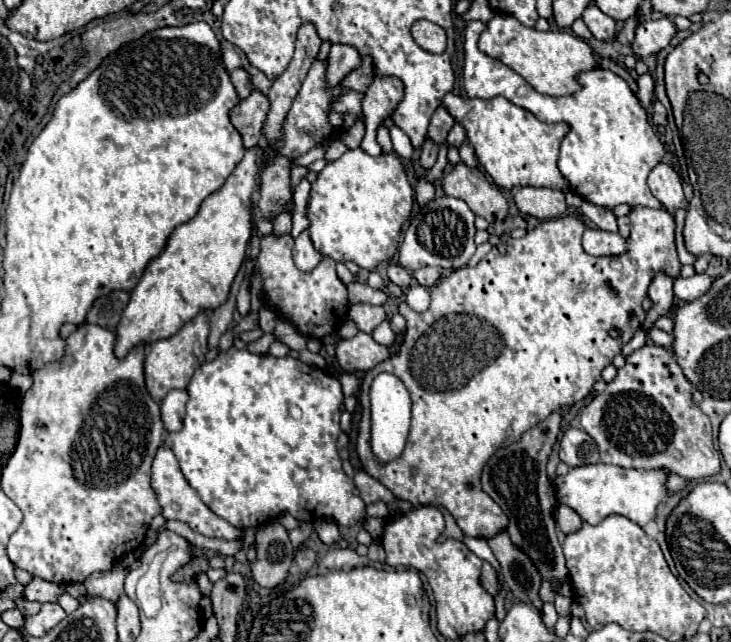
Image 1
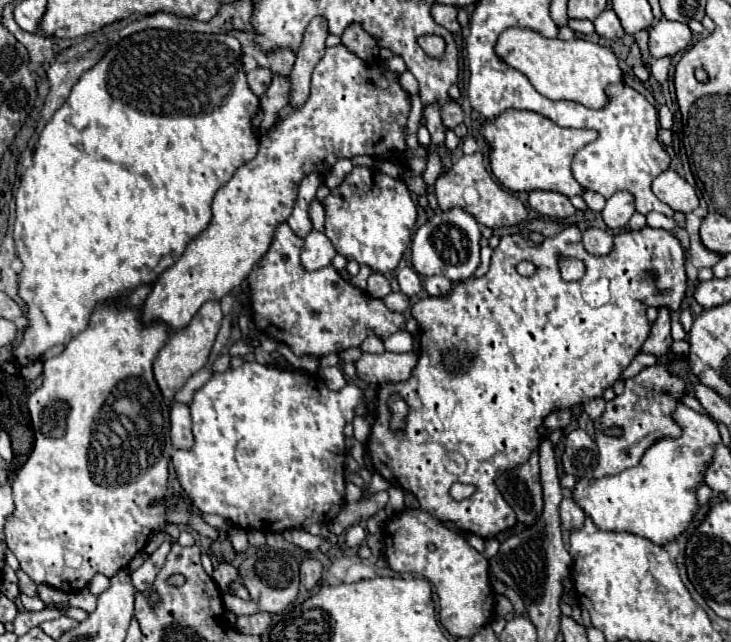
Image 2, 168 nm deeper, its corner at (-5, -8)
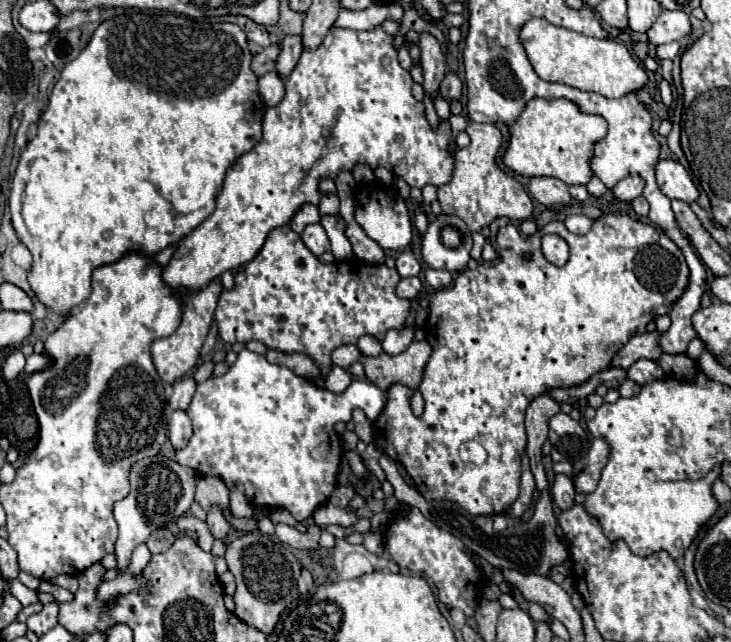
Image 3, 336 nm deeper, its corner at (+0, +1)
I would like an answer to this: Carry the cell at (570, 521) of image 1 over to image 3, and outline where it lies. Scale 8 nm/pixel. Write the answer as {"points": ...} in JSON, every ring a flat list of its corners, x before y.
{"points":[[556,475,554,477,554,485,552,485,552,499,554,503,564,511,574,507,574,483,572,477,568,475]]}

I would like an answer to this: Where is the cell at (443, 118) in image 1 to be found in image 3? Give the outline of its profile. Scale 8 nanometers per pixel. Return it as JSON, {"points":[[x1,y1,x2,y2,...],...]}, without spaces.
{"points":[[448,71,446,77,442,79,440,83,440,95,446,99,446,101,452,101,452,99,460,99,462,97,462,81,456,73]]}

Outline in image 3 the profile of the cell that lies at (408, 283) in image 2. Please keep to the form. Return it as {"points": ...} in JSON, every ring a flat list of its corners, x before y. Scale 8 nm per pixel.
{"points":[[406,249,406,251,402,251,402,253,398,255,398,259,396,259,396,269,398,269,400,277,414,277,414,275,420,273,420,263,418,263,416,255,414,255,410,249]]}

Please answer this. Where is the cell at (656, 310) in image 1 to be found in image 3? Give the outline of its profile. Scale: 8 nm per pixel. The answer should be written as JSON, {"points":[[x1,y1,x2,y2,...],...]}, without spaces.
{"points":[[642,333,632,337,610,361,610,367,620,367,620,369,628,369,632,363,636,363,638,359,652,359,658,361,662,355,662,349,658,345,658,337,660,333]]}

